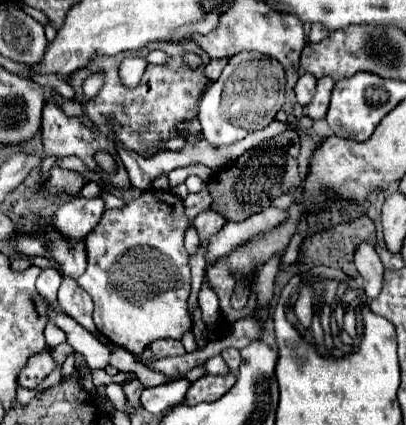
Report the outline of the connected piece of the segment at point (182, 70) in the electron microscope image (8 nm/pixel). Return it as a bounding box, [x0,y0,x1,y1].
[43,40,209,190]

